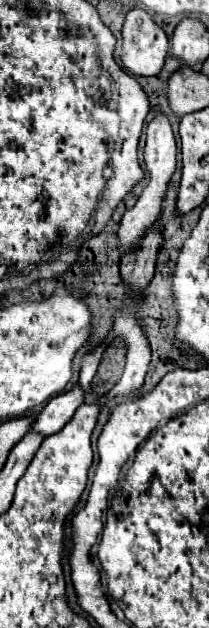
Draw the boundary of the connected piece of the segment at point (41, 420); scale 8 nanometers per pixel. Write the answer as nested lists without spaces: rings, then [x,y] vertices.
[[[74,387],[68,393],[60,393],[52,397],[48,405],[40,411],[40,415],[34,419],[30,431],[40,433],[44,437],[54,435],[72,419],[74,411],[82,405],[82,397],[84,395],[80,395],[80,387]]]

